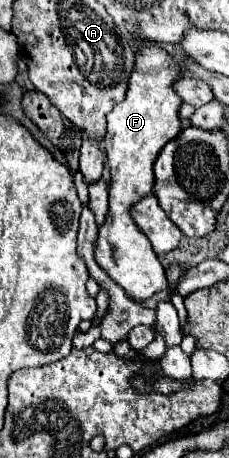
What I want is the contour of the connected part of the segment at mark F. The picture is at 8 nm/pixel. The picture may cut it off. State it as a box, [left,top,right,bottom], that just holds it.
[96,38,182,300]

